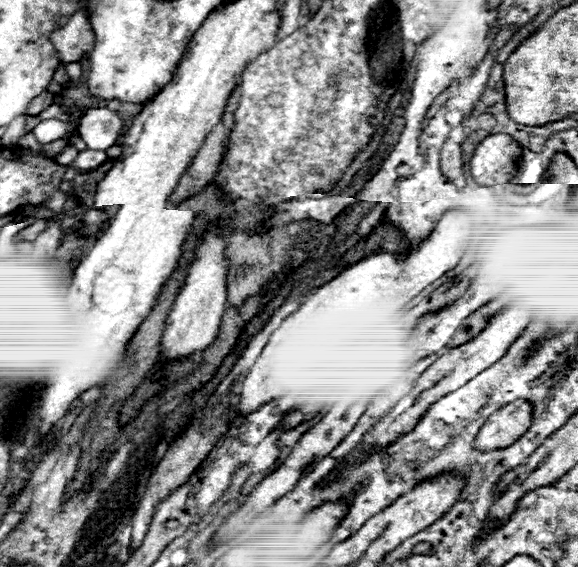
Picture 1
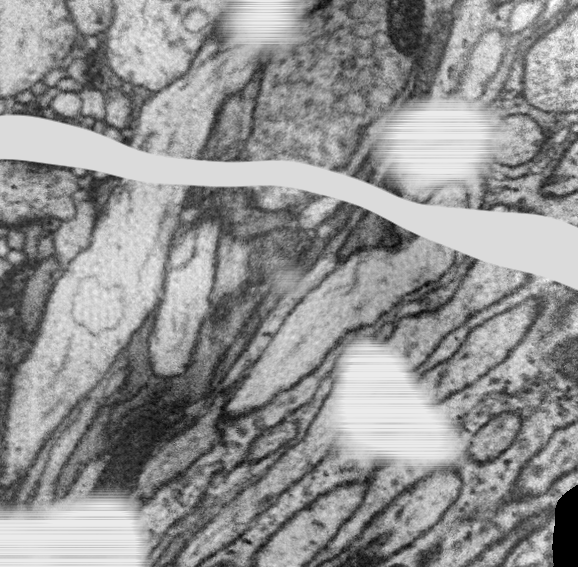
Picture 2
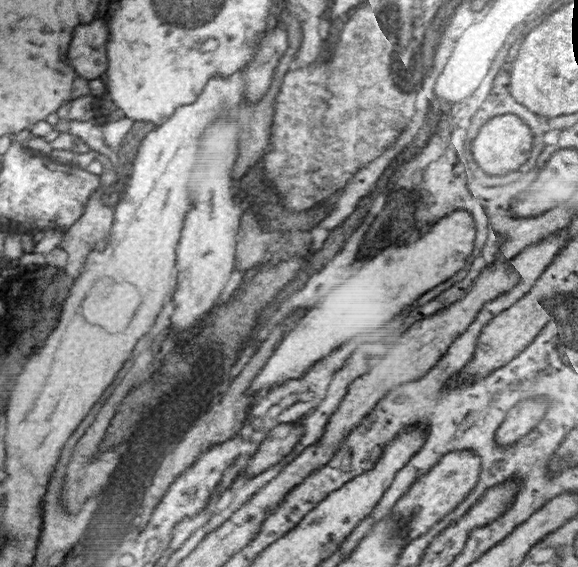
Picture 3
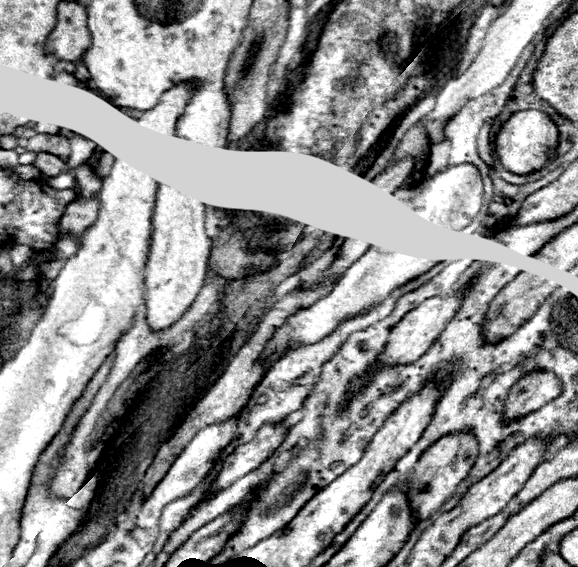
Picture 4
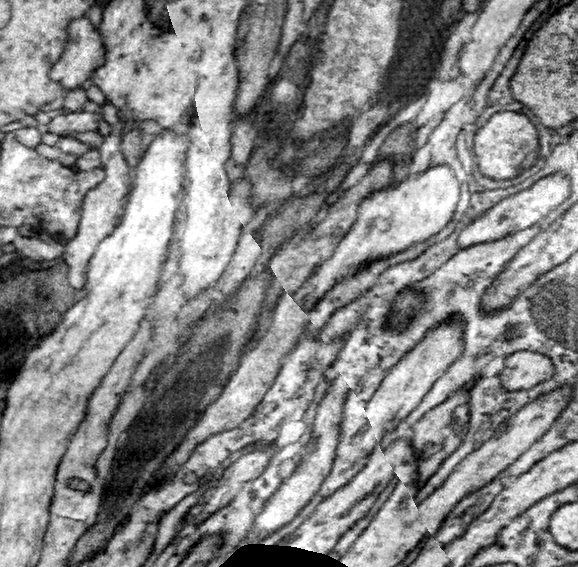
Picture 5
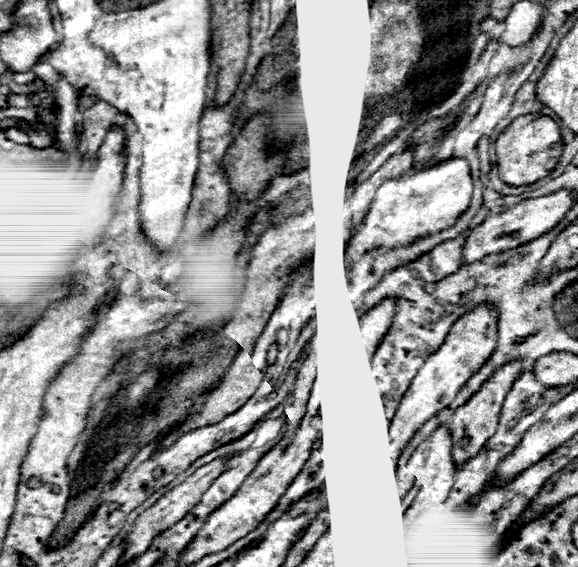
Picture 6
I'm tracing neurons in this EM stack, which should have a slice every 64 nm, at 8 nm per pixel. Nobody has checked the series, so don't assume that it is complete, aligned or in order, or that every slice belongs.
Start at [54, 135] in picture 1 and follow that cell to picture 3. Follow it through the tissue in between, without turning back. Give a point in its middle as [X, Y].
[65, 143]

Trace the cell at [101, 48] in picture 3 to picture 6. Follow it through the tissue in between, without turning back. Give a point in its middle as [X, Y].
[32, 35]

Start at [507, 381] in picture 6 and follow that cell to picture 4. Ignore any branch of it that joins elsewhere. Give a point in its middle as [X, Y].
[447, 463]

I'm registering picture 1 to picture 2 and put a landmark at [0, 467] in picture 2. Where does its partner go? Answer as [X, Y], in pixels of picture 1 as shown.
[18, 452]

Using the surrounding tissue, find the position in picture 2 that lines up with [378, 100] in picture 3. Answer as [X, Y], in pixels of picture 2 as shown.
[376, 50]

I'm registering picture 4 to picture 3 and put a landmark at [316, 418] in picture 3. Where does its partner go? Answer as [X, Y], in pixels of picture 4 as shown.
[311, 406]

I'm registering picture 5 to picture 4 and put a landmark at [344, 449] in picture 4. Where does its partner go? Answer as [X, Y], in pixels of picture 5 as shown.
[348, 457]

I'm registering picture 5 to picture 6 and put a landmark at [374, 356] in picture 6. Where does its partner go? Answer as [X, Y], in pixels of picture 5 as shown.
[348, 352]

